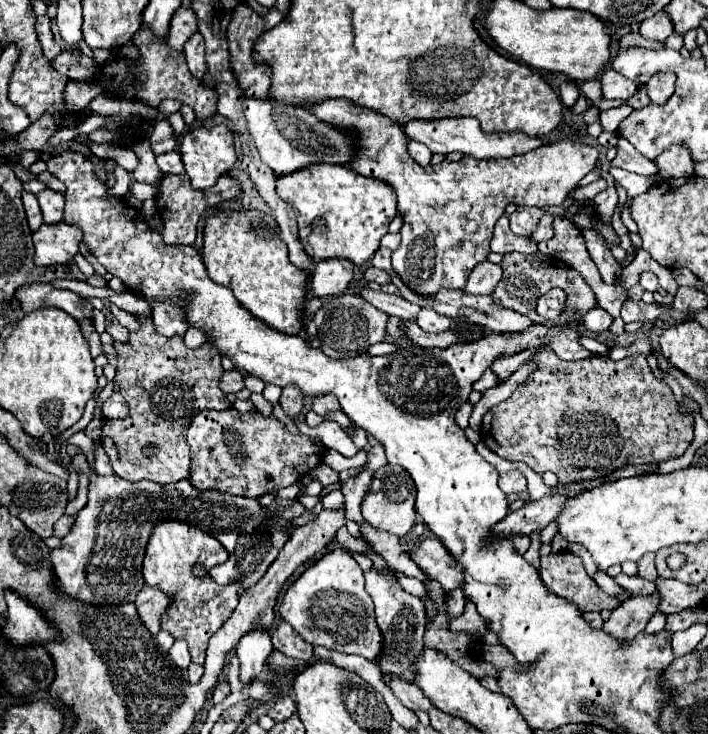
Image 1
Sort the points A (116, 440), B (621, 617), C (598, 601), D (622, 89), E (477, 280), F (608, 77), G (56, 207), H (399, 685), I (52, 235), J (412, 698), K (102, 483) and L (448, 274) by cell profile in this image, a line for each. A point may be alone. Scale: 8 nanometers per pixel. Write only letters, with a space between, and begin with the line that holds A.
A
B
C
D F
E
G
H J
I
K
L

